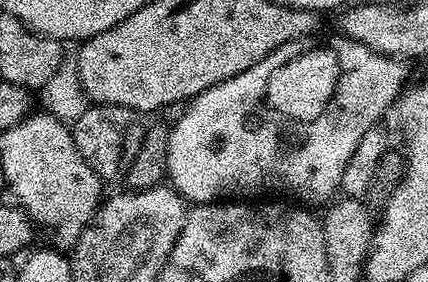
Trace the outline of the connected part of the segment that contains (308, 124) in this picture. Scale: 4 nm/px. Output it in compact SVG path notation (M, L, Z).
M336 36L336 38L319 38L315 37L305 37L300 38L298 42L286 42L281 44L281 48L277 48L271 53L269 58L261 60L257 64L253 64L253 68L245 68L245 72L241 72L237 76L233 76L229 80L225 80L221 84L216 86L211 86L205 92L201 92L197 97L190 99L186 103L183 115L176 120L175 126L170 127L171 135L169 136L169 148L167 149L167 178L169 179L170 185L174 186L177 193L183 197L188 203L191 204L202 204L205 202L221 202L224 200L255 200L260 196L275 196L275 194L280 190L283 195L291 200L298 200L303 204L311 204L307 202L323 202L322 204L327 204L332 201L340 193L341 190L341 176L345 172L345 168L349 164L349 160L353 156L353 152L357 152L357 144L361 144L361 136L365 136L365 132L369 132L369 128L373 128L379 121L379 117L386 112L387 109L394 107L396 105L397 99L400 94L403 93L405 87L408 85L409 77L407 78L407 65L408 63L401 58L388 58L385 54L378 54L376 50L369 49L365 44L360 42L354 42L351 38L345 38L342 36Z

